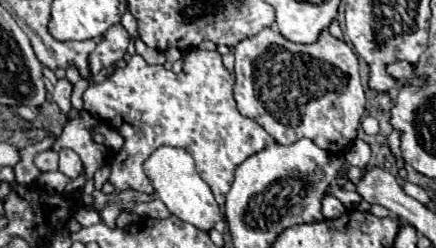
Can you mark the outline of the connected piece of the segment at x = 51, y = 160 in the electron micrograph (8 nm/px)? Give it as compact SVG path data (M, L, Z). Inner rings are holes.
M44 151L44 153L38 153L34 157L34 165L46 173L46 171L56 171L58 169L58 153L56 151Z

